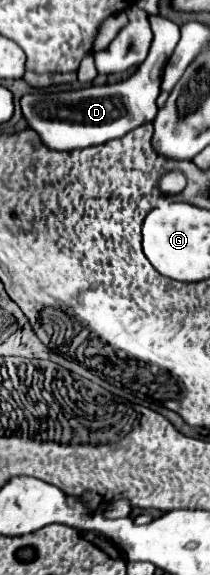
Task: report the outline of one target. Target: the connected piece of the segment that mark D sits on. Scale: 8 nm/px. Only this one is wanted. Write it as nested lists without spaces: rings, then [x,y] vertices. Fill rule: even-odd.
[[[150,17],[154,41],[146,63],[142,63],[128,79],[112,85],[90,85],[72,91],[36,91],[28,93],[20,99],[22,115],[28,125],[38,133],[42,145],[50,151],[74,151],[86,149],[94,145],[102,145],[110,139],[118,139],[126,135],[126,131],[138,127],[138,123],[146,123],[154,119],[156,97],[160,95],[162,71],[180,39],[180,27],[164,17]]]

